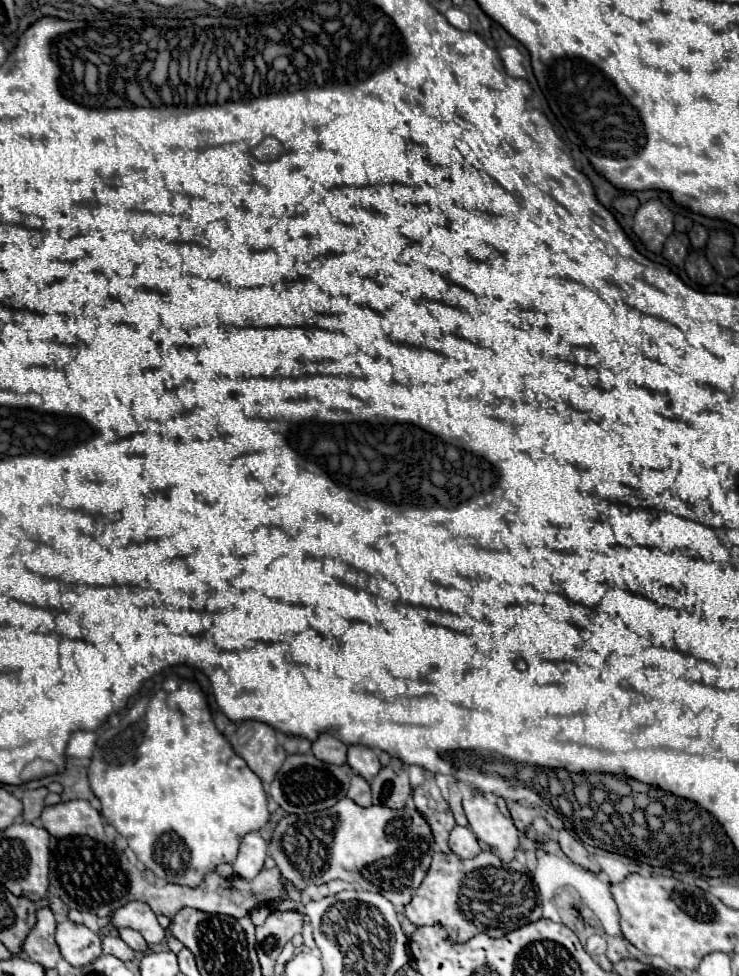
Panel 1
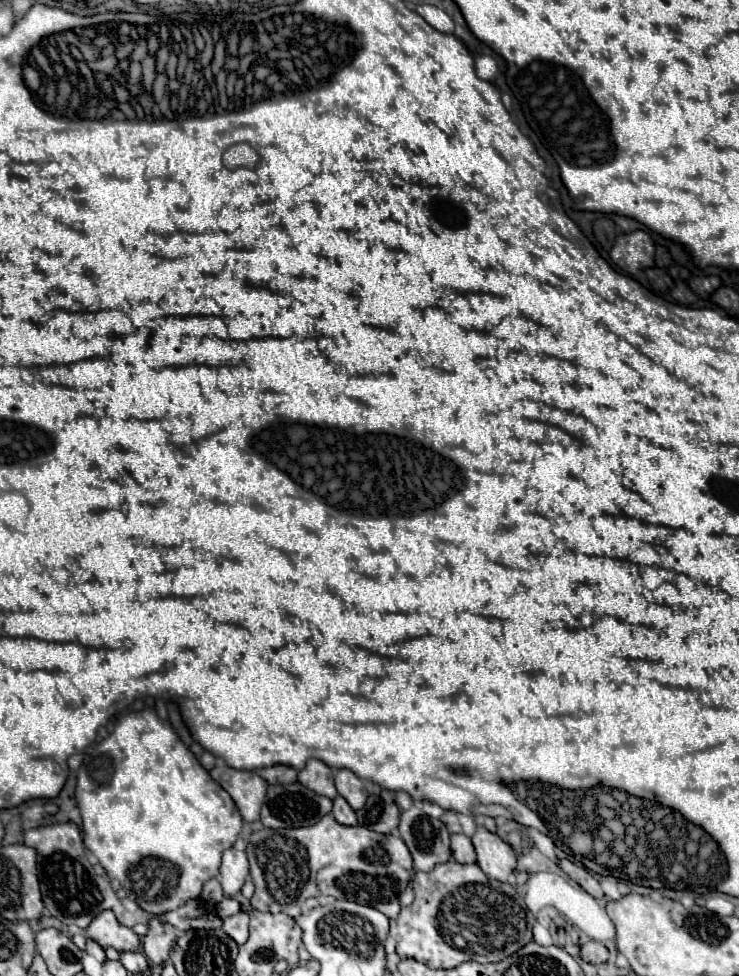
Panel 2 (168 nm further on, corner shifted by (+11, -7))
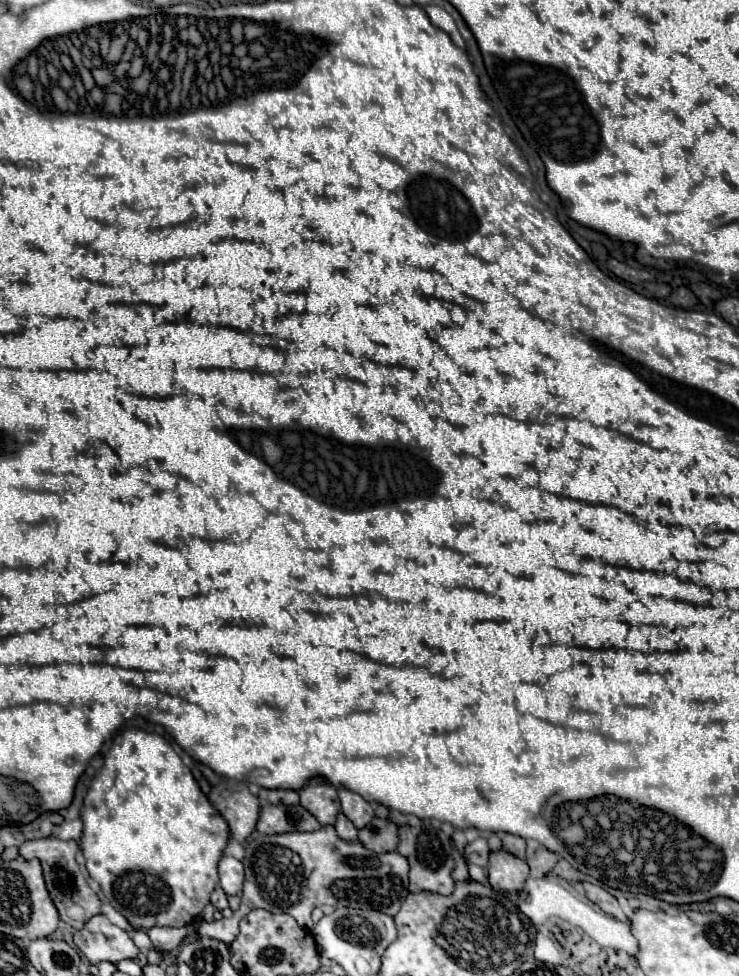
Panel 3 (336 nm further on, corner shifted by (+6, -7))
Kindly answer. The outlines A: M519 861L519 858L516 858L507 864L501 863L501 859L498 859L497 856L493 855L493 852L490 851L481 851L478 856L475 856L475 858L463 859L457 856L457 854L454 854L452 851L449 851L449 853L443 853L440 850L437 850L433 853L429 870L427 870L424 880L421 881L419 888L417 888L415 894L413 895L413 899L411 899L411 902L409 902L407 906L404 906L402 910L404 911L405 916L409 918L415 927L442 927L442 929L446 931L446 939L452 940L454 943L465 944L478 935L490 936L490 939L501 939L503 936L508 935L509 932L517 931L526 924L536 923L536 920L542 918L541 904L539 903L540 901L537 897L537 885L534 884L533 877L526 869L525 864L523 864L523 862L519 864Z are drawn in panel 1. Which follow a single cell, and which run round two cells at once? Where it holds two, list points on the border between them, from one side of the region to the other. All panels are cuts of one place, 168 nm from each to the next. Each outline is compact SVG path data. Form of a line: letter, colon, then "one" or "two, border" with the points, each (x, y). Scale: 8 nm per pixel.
A: one

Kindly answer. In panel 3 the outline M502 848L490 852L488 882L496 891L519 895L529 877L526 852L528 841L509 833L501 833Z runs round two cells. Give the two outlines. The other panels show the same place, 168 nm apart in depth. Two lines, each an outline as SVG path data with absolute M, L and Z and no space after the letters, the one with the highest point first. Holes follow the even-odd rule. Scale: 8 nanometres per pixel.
M501 833L502 849L511 853L511 855L518 857L518 859L525 859L527 852L528 841L523 840L522 837L512 835L509 833Z
M504 849L490 852L488 882L496 891L519 895L529 877L529 865L525 859L518 859Z

